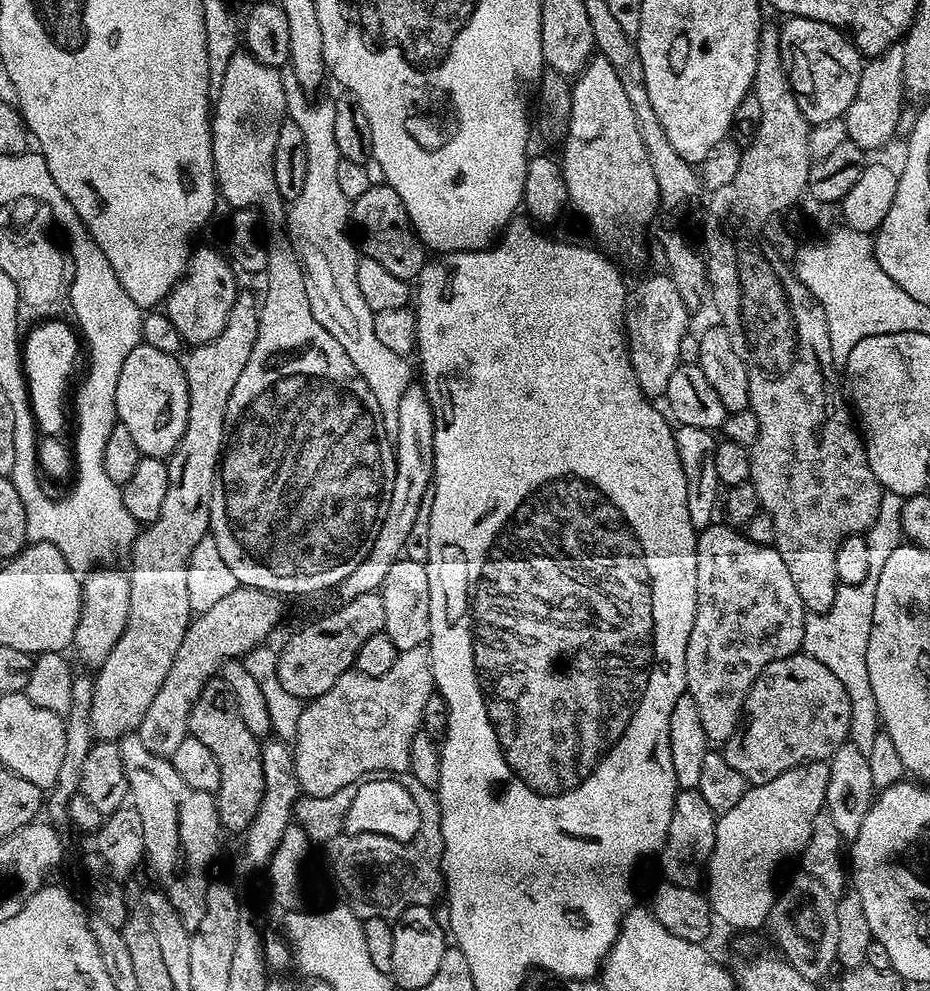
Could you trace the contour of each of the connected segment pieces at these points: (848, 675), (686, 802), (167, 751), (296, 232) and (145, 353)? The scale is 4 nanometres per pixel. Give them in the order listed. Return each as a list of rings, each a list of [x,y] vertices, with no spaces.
[[[891,494],[881,495],[878,518],[868,529],[866,535],[870,546],[870,574],[857,584],[840,584],[834,594],[834,602],[826,612],[809,615],[804,622],[803,651],[818,658],[850,696],[852,721],[848,731],[848,740],[866,757],[874,746],[874,738],[882,730],[880,715],[874,702],[874,689],[870,687],[870,674],[866,670],[866,646],[870,646],[870,626],[874,618],[874,594],[878,586],[878,574],[886,566],[886,558],[904,540],[902,530],[902,506],[905,497]]]
[[[695,788],[677,791],[664,847],[658,853],[660,868],[664,871],[663,879],[667,883],[695,889],[705,883],[708,863],[714,854],[717,819],[717,812],[710,810],[706,798],[702,798],[702,794]]]
[[[238,586],[193,619],[182,638],[182,646],[178,646],[178,654],[174,654],[174,663],[158,695],[154,702],[150,702],[150,710],[146,710],[146,718],[140,723],[138,731],[142,742],[146,742],[146,750],[172,757],[182,738],[189,735],[190,710],[198,694],[202,694],[204,685],[223,669],[225,662],[245,657],[268,640],[267,636],[284,616],[284,604],[285,601],[274,592]]]
[[[291,70],[282,76],[284,93],[288,103],[287,119],[293,120],[302,129],[306,138],[306,183],[302,185],[302,194],[294,198],[286,208],[286,231],[292,239],[294,250],[302,262],[302,270],[306,278],[306,294],[310,298],[310,310],[314,310],[314,318],[322,322],[325,330],[334,337],[338,346],[350,354],[350,362],[362,374],[366,386],[370,386],[370,394],[374,394],[378,402],[378,410],[382,410],[384,429],[389,438],[395,437],[398,430],[398,406],[402,403],[402,394],[406,394],[409,384],[413,383],[412,368],[405,357],[394,354],[394,350],[382,346],[374,334],[374,313],[366,306],[366,298],[358,291],[358,249],[350,235],[350,202],[346,194],[338,187],[338,162],[341,160],[338,142],[334,138],[334,103],[324,100],[317,108],[308,105],[309,97],[300,83],[294,78]]]
[[[143,342],[130,350],[130,354],[126,354],[126,362],[122,362],[122,374],[118,374],[116,419],[126,426],[126,430],[130,430],[141,454],[161,458],[171,456],[186,430],[189,410],[190,394],[186,386],[186,374],[183,363],[177,357],[162,354],[162,350],[154,350],[154,346]]]

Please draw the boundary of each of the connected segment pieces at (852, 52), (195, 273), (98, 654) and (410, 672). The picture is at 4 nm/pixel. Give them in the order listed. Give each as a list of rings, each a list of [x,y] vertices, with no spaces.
[[[789,16],[779,25],[782,62],[790,86],[796,95],[798,110],[809,125],[834,122],[847,112],[854,94],[858,94],[858,78],[865,61],[862,53],[841,29],[814,18]]]
[[[200,248],[191,253],[184,277],[173,286],[166,301],[170,322],[174,322],[174,330],[178,330],[185,345],[205,344],[222,334],[238,291],[236,276],[238,277],[237,269],[223,251]]]
[[[112,566],[100,567],[104,568],[83,577],[82,610],[72,639],[77,658],[89,664],[92,670],[99,669],[100,664],[110,658],[110,650],[114,650],[118,638],[122,638],[122,630],[126,630],[126,622],[130,618],[130,582],[127,573],[108,568]]]
[[[427,647],[399,653],[394,666],[381,676],[367,676],[355,670],[343,672],[326,694],[303,705],[298,718],[294,755],[301,793],[305,796],[329,796],[373,772],[407,772],[410,742],[414,734],[421,731],[422,709],[434,695],[435,687],[432,659]]]

